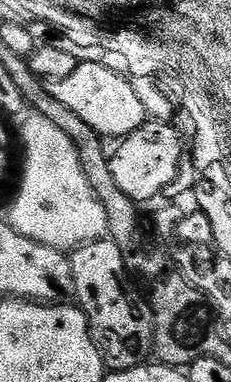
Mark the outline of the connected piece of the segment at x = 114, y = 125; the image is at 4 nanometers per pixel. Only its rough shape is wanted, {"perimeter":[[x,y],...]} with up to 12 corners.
{"perimeter":[[82,62],[48,83],[59,104],[102,139],[147,121],[126,75]]}

